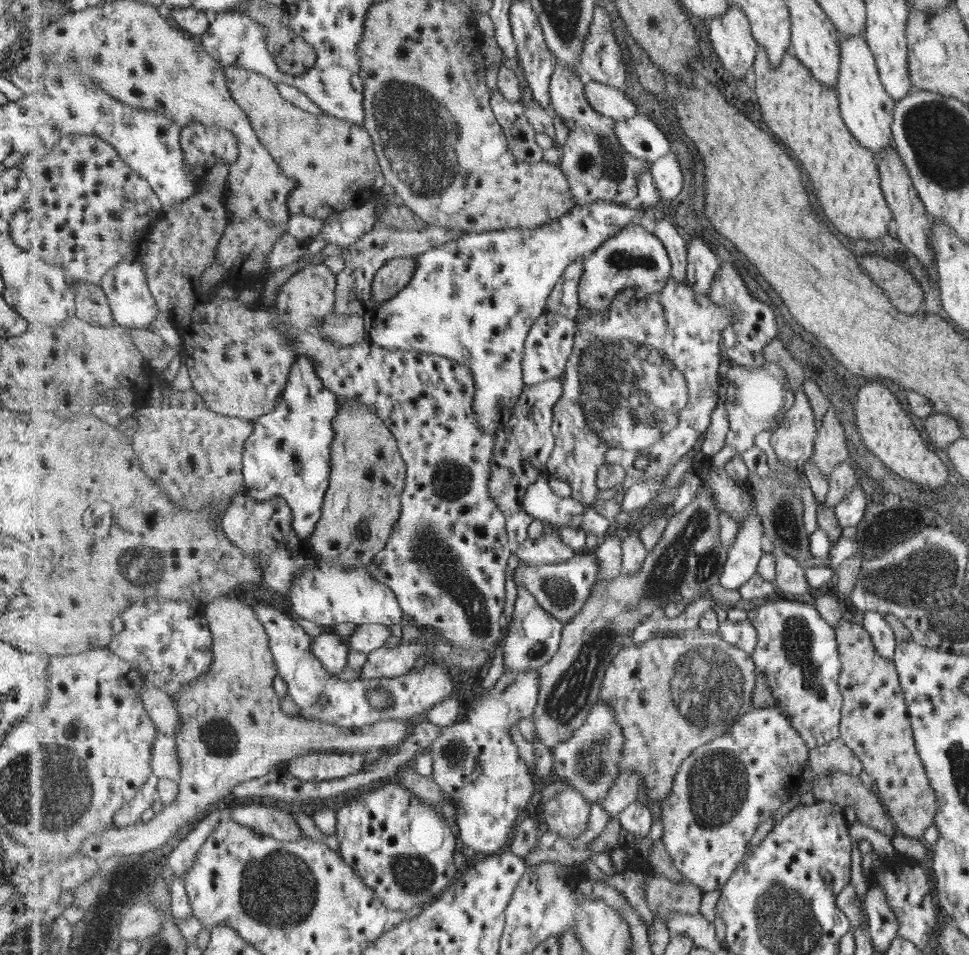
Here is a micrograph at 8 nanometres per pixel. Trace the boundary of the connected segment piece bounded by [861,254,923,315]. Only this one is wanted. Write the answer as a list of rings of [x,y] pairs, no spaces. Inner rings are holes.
[[[863,254],[863,258],[865,258],[865,264],[861,265],[875,280],[875,284],[887,294],[887,299],[893,307],[906,315],[921,311],[922,290],[919,282],[909,272],[884,256]]]

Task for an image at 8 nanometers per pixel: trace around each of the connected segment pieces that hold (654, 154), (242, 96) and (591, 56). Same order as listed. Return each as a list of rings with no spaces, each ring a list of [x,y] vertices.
[[[640,113],[629,120],[618,121],[615,134],[635,159],[654,163],[671,153],[671,144],[667,136],[645,114]]]
[[[224,66],[233,98],[249,115],[251,124],[275,158],[275,162],[295,184],[288,202],[291,214],[327,219],[344,209],[362,206],[387,188],[374,150],[373,138],[364,125],[329,114],[311,114],[285,100],[278,84],[266,75],[237,66]]]
[[[598,4],[595,6],[594,22],[581,58],[581,66],[592,81],[624,91],[627,72],[623,64],[623,50],[619,42],[615,42],[611,16],[603,8],[599,8]]]

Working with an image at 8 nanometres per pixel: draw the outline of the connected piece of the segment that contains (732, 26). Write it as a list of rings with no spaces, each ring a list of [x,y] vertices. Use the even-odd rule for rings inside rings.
[[[730,4],[727,15],[713,18],[710,41],[722,67],[737,81],[744,80],[754,66],[759,48],[749,18]]]

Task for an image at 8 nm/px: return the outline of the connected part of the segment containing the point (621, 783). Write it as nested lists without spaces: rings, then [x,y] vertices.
[[[639,772],[619,775],[607,797],[600,802],[607,812],[611,812],[611,818],[615,821],[620,820],[621,812],[641,796],[639,790],[644,786],[642,779],[643,774]]]

